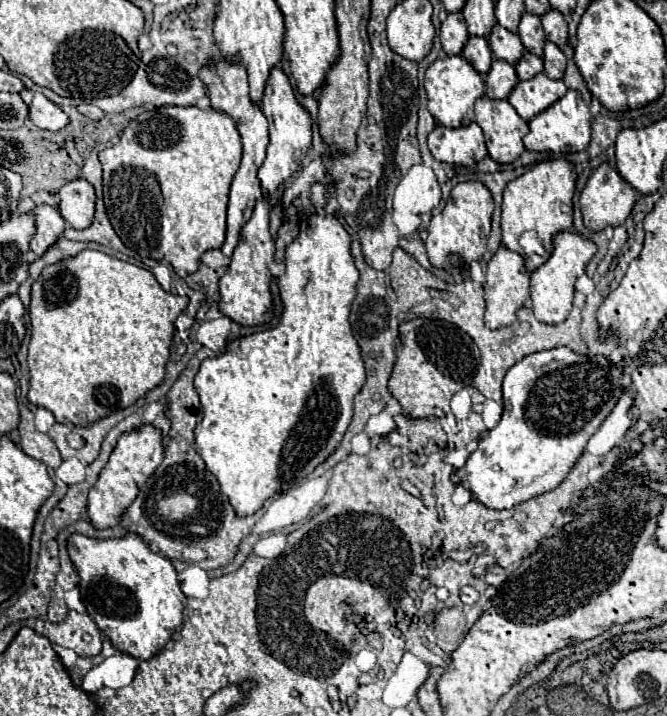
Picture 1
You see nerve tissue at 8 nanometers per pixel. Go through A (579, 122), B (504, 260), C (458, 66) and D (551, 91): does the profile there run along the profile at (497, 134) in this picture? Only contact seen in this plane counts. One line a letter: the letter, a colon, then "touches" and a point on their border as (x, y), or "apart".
A: touches (525, 135)
B: apart
C: touches (474, 104)
D: touches (516, 111)

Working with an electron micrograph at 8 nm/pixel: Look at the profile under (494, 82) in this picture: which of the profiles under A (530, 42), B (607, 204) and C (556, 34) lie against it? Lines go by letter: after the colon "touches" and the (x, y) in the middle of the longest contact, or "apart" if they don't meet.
A: apart
B: apart
C: apart

